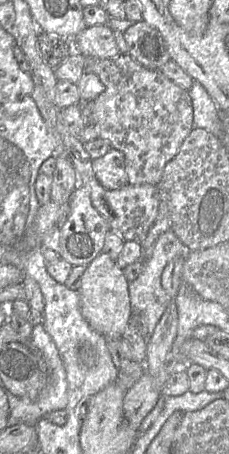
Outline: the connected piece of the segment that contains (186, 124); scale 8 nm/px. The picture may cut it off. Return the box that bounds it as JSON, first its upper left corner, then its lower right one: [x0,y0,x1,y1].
[81,54,193,186]

